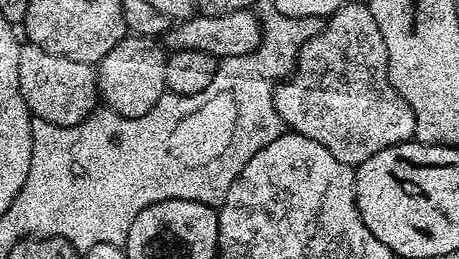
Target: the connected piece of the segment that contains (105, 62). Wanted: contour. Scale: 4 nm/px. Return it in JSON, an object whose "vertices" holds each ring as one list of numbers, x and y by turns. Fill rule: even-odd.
{"vertices":[[124,35,117,43,117,47,113,47,113,51,109,51,109,55,105,55,97,63,97,80,102,104,107,104,106,108,117,117,140,117,145,115,145,111,153,108,157,99,163,97,167,88,165,83,165,63,167,59,168,54,158,40,138,35]]}

